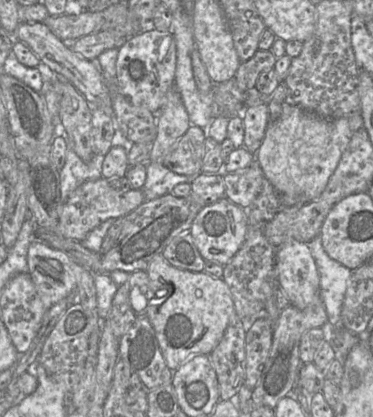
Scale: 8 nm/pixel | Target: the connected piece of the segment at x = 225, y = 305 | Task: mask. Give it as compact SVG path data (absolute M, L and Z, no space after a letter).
M158 254L147 269L149 289L154 293L163 286L171 285L172 294L160 305L146 307L163 358L172 371L191 356L209 355L222 339L230 320L238 317L230 290L223 278L214 278L205 272L191 272L171 266Z

